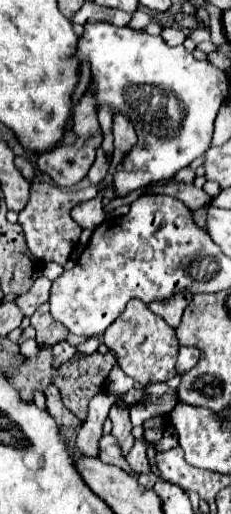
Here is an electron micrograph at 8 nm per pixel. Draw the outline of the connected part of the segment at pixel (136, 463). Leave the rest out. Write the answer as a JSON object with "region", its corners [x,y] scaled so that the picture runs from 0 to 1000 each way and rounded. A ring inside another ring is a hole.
{"region":[[[584,854],[584,866],[576,866],[576,874],[567,874],[567,877],[550,881],[550,889],[541,889],[584,928],[602,928],[602,924],[619,924],[619,920],[645,920],[645,916],[654,916],[628,877],[636,877],[636,870],[628,870],[619,854]]]}

